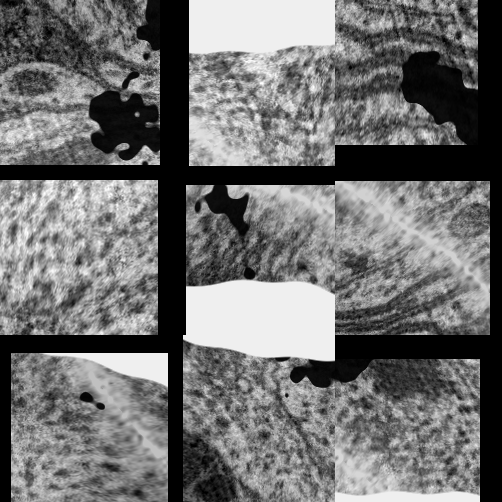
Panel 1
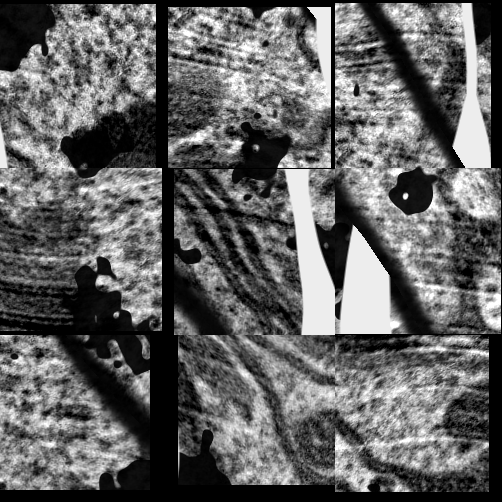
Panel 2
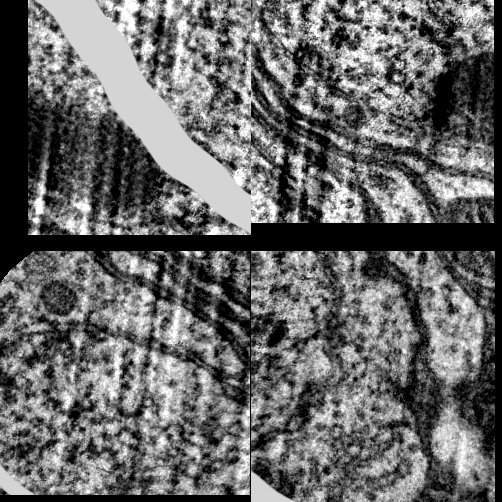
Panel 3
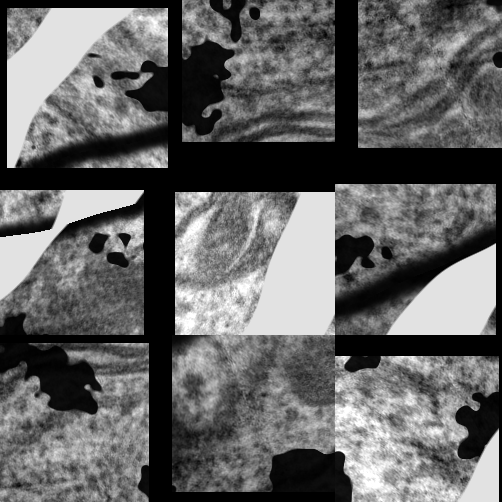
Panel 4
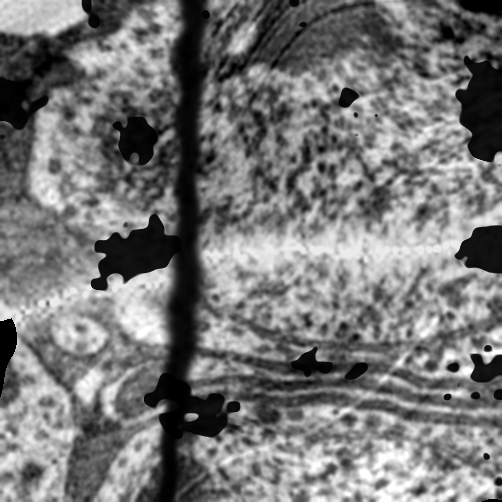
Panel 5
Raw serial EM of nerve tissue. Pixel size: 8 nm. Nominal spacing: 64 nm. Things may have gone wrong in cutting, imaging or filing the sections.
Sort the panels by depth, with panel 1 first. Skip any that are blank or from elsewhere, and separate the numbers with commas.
1, 5, 3, 4, 2

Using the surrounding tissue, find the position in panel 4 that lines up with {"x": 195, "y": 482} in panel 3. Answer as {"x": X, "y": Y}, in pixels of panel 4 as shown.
{"x": 360, "y": 462}

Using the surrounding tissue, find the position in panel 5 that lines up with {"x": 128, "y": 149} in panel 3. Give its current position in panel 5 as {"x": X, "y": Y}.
{"x": 290, "y": 56}

